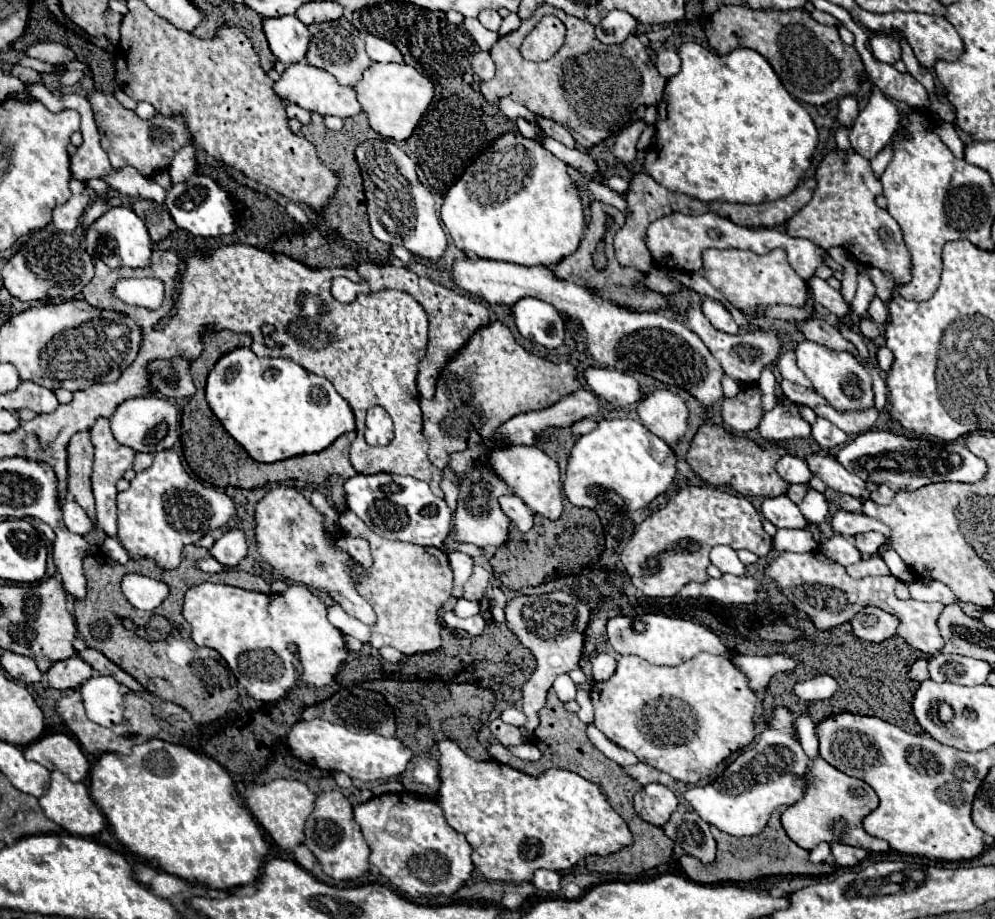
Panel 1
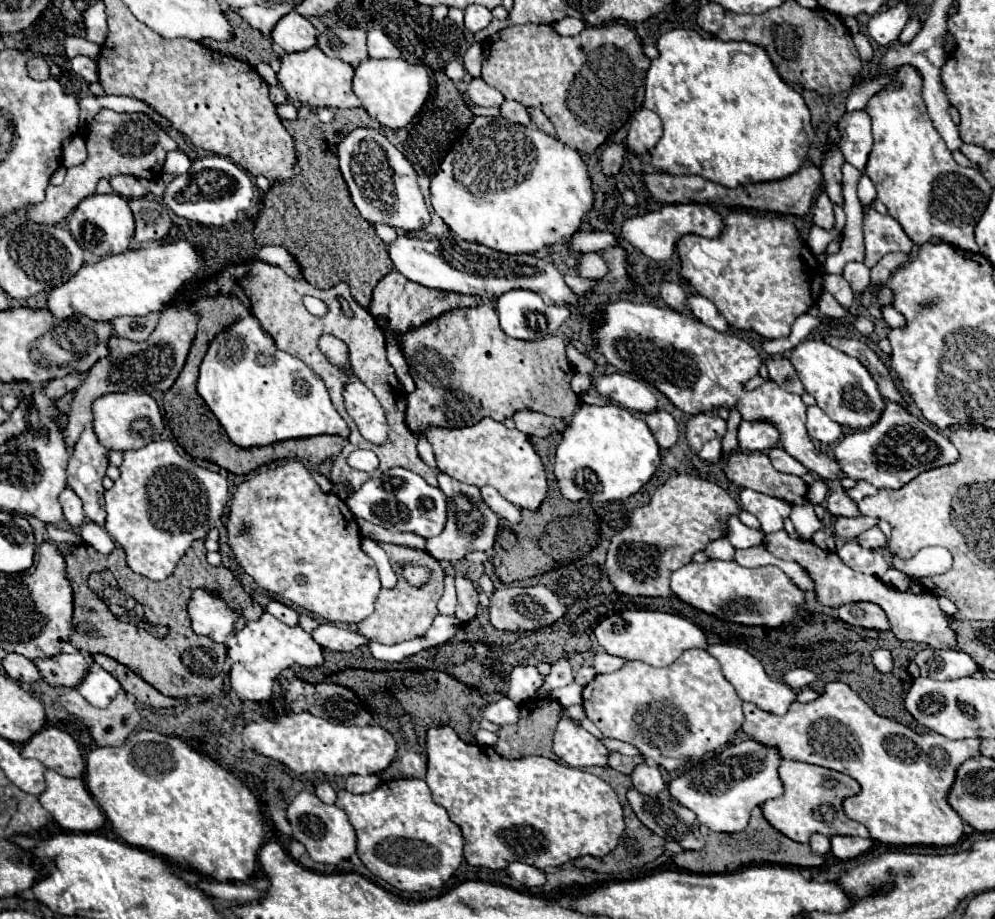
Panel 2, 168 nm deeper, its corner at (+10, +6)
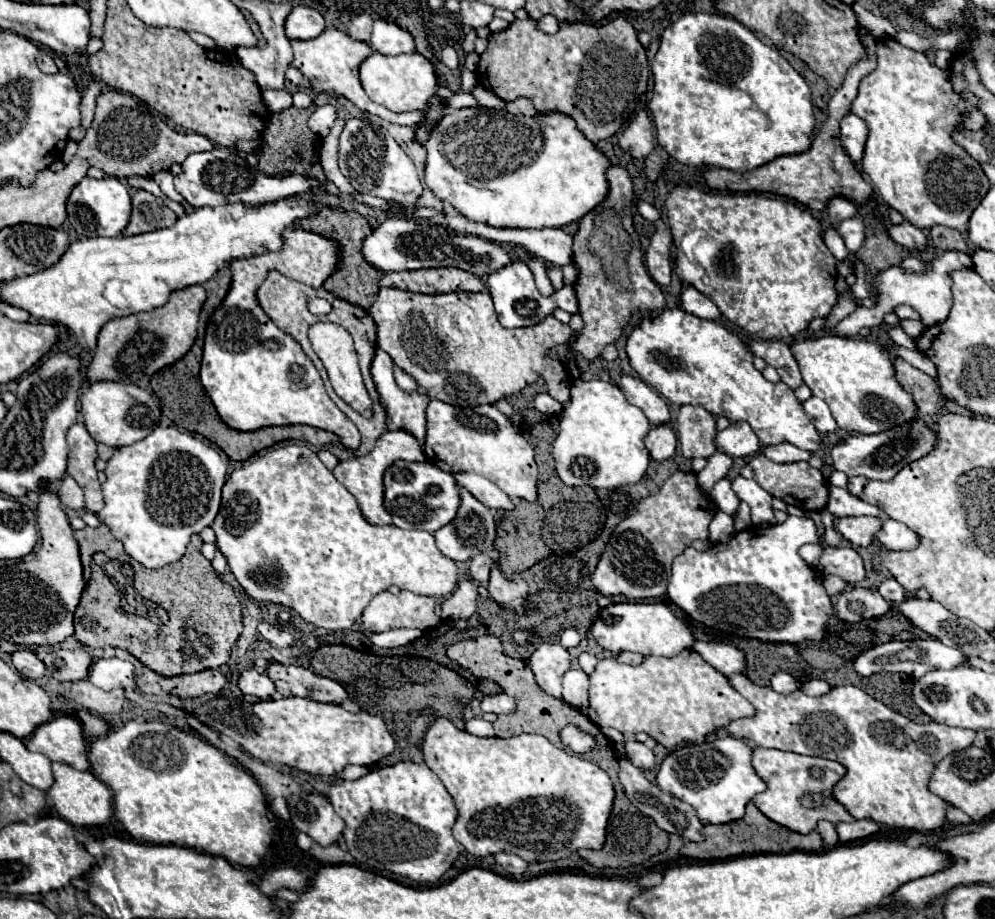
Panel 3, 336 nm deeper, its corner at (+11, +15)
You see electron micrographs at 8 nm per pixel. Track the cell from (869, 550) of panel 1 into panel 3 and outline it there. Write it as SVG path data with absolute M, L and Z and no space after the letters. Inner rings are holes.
M892 518L884 520L882 532L876 536L888 550L914 550L920 546L920 536L912 532L906 524Z

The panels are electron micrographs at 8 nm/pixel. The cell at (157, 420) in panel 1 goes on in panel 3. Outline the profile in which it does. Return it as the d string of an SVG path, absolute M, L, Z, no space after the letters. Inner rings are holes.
M100 380L100 382L92 382L80 394L80 412L90 436L96 442L108 444L112 448L120 448L146 438L158 426L160 400L152 392L140 386Z

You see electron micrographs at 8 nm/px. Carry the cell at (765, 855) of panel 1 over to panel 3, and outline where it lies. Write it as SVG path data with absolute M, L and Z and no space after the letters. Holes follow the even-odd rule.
M752 802L746 806L746 816L730 822L730 824L722 824L722 826L714 826L714 824L706 824L704 826L704 840L702 842L688 842L686 846L682 846L682 854L688 858L696 858L696 860L722 860L722 858L732 858L732 856L742 856L742 854L756 854L756 852L792 852L792 850L804 850L804 852L820 852L824 848L824 842L820 838L818 832L810 832L806 836L792 832L772 820L768 820Z

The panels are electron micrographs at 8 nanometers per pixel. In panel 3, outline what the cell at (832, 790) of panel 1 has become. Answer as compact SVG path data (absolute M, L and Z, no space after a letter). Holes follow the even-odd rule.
M754 746L752 748L752 766L754 766L756 774L766 782L766 790L762 794L756 794L752 798L752 802L772 822L782 824L798 834L808 834L808 832L816 830L816 824L820 820L828 820L832 824L854 820L846 812L846 808L842 804L838 804L832 796L832 786L846 774L846 768L842 764L824 760L824 758Z

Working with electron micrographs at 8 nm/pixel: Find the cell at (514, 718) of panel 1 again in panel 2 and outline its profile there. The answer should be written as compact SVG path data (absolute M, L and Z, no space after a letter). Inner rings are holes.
M501 697L495 703L489 703L483 709L483 715L485 715L485 719L489 719L489 721L493 721L493 723L503 727L503 725L509 725L509 723L517 721L519 707L509 697Z

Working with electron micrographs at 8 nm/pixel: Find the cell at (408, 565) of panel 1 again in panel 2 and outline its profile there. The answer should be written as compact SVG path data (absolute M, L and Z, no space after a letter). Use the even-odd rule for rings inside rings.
M379 541L379 545L389 555L391 567L393 567L395 575L399 577L399 581L391 589L381 587L381 595L375 601L375 611L373 611L373 615L369 615L367 619L363 619L359 623L359 633L365 635L369 641L377 641L377 643L385 643L385 645L393 645L393 643L423 637L425 631L429 629L433 617L437 615L437 601L443 593L443 571L439 567L439 561L435 557L431 557L429 553L421 551L421 549L409 549L409 547L401 547L401 545L395 545L395 543L383 543L383 541ZM403 565L423 565L423 567L427 567L429 569L429 581L423 587L413 587L401 575Z

